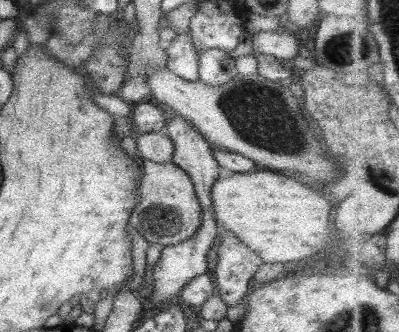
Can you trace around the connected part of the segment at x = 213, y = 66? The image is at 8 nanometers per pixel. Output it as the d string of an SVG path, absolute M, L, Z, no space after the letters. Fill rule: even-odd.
M204 49L197 58L199 80L210 87L228 83L236 74L234 58L221 49Z

